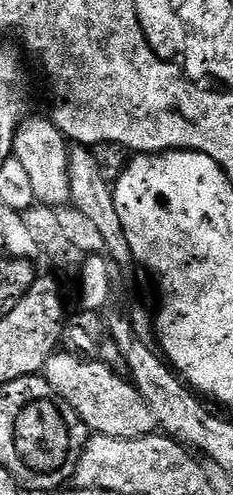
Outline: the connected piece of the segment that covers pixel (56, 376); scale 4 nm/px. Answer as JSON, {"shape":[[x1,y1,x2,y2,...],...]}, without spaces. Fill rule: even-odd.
{"shape":[[56,353,49,357,45,378,61,397,65,397,65,401,69,401,69,405,73,405,88,432,105,437,134,439,136,435,152,434,156,426,151,410,147,408,147,403,130,378,115,375,113,369,103,363,84,361,76,355]]}

